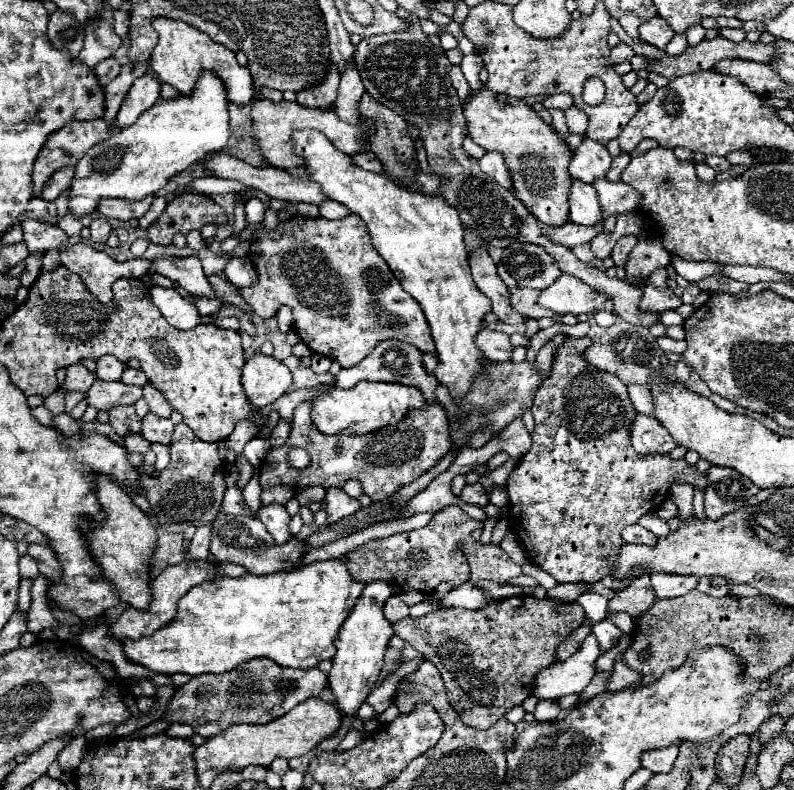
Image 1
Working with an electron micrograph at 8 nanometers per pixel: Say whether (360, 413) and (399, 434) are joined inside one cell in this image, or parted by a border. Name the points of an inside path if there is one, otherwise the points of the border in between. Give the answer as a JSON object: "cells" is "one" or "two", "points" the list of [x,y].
{"cells":"two","points":[[327,434],[363,435],[364,433],[379,431],[379,428],[404,421],[406,415],[410,414],[413,410],[424,408],[426,405]]}

